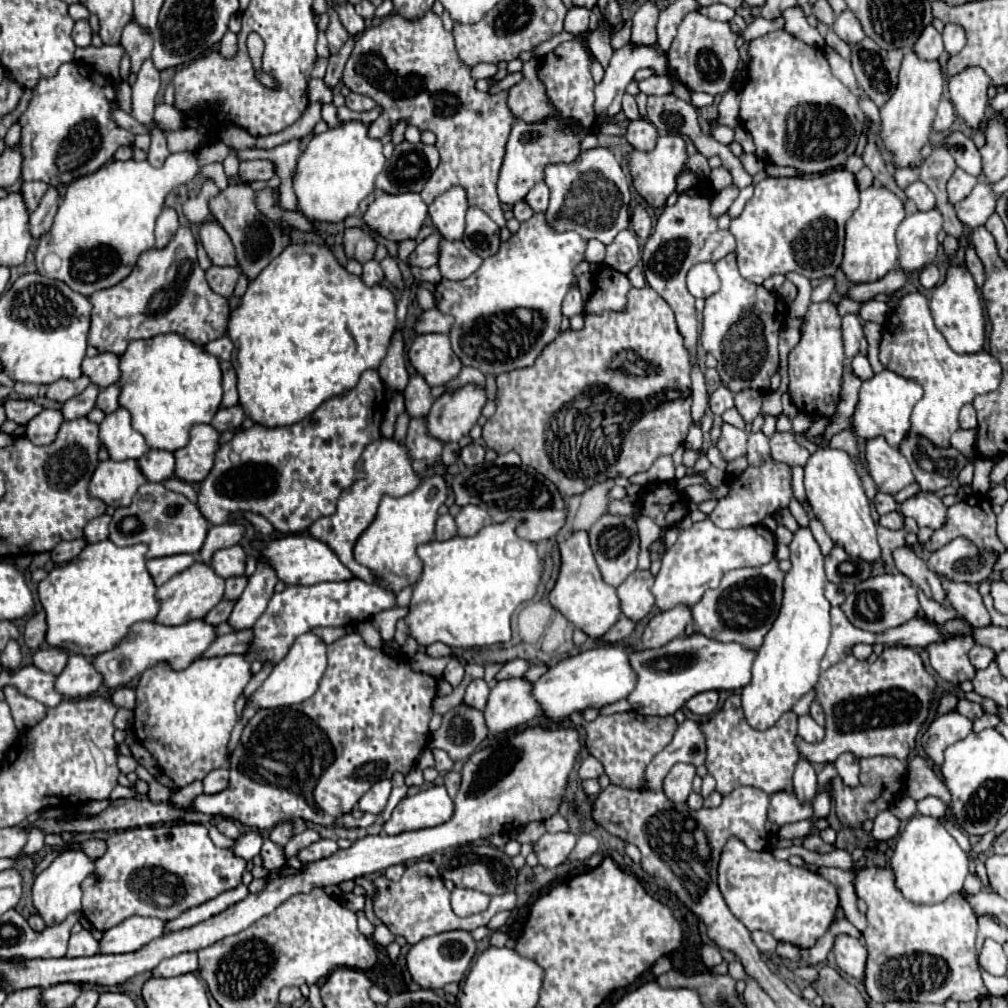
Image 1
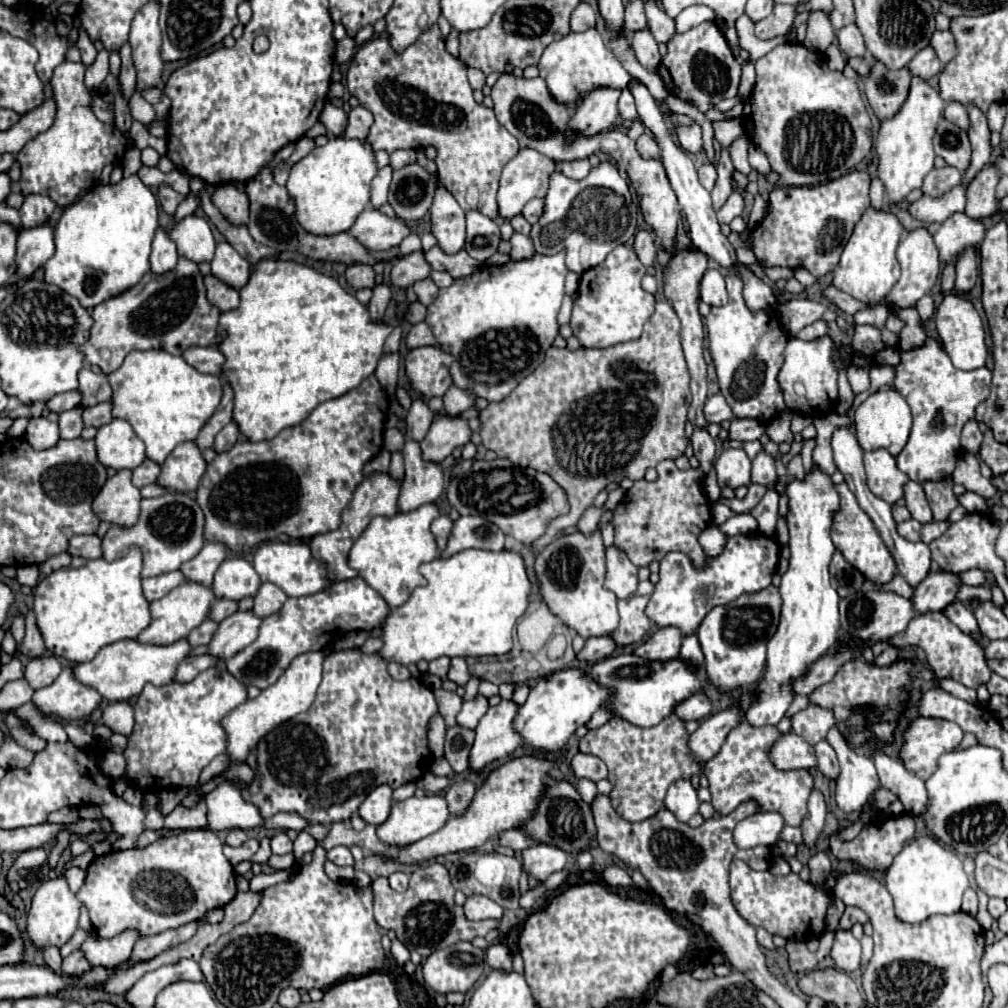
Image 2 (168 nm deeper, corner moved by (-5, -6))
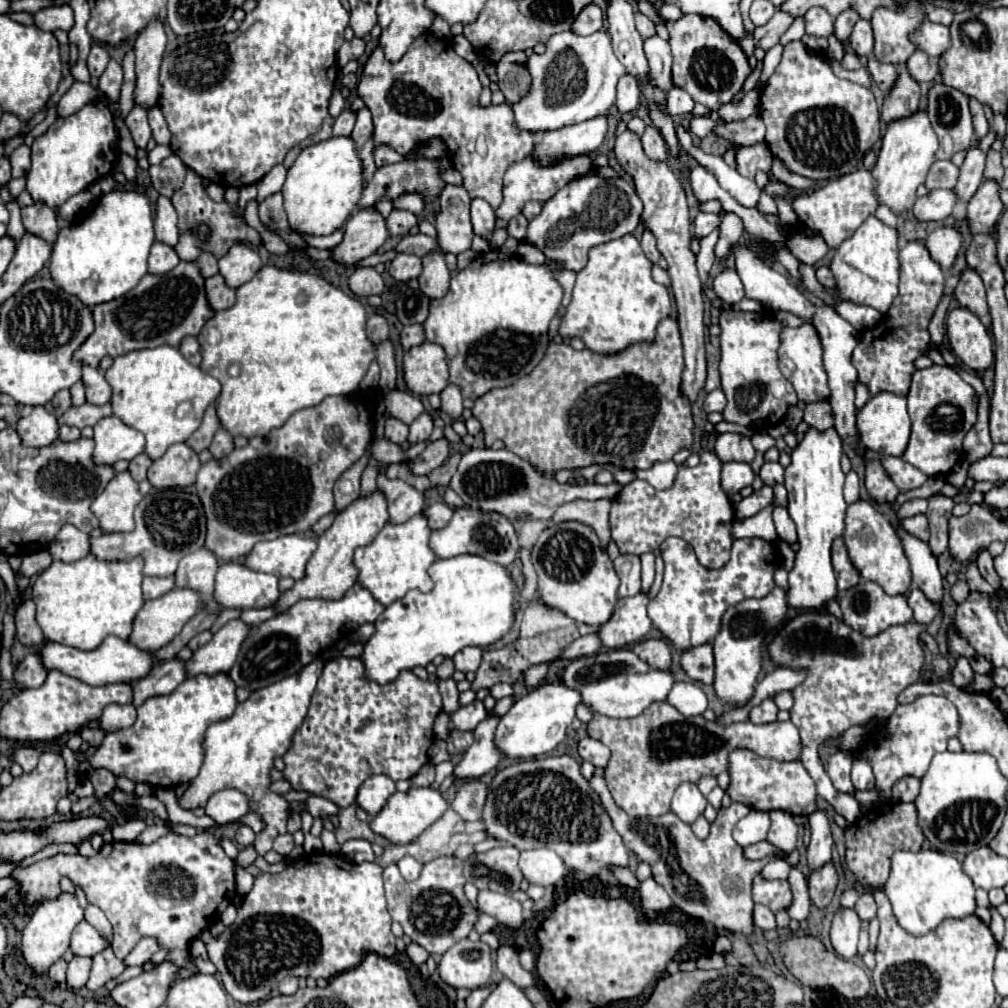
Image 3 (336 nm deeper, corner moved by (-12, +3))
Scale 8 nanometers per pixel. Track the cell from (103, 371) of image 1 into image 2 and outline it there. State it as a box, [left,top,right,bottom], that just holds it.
[79,368,111,408]

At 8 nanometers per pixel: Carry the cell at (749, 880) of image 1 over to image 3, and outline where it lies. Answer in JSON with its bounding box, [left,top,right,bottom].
[752,873,794,913]

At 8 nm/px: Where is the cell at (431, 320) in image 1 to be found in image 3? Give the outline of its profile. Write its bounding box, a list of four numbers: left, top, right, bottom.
[400,323,426,349]

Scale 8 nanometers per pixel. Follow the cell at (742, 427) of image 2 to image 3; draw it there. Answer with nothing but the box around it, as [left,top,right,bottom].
[714,433,754,461]

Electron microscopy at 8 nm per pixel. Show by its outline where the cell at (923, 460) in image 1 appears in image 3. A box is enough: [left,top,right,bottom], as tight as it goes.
[926,495,954,557]

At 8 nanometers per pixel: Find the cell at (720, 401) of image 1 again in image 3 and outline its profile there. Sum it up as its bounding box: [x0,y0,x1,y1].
[704,389,726,413]

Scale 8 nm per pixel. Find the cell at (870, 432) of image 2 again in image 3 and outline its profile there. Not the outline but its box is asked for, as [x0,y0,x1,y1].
[856,391,910,457]

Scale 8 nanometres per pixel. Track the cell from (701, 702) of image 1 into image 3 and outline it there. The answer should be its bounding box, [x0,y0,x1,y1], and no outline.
[668,681,708,717]

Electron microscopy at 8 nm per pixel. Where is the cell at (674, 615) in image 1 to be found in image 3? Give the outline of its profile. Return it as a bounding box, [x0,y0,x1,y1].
[632,639,672,669]

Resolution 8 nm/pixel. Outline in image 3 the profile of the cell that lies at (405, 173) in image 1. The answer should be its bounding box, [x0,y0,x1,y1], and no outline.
[394,191,426,215]

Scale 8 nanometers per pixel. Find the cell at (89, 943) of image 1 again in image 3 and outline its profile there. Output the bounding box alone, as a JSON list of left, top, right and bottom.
[68,957,92,987]

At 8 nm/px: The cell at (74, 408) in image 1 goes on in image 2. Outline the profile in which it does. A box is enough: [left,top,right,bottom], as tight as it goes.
[59,408,83,440]

